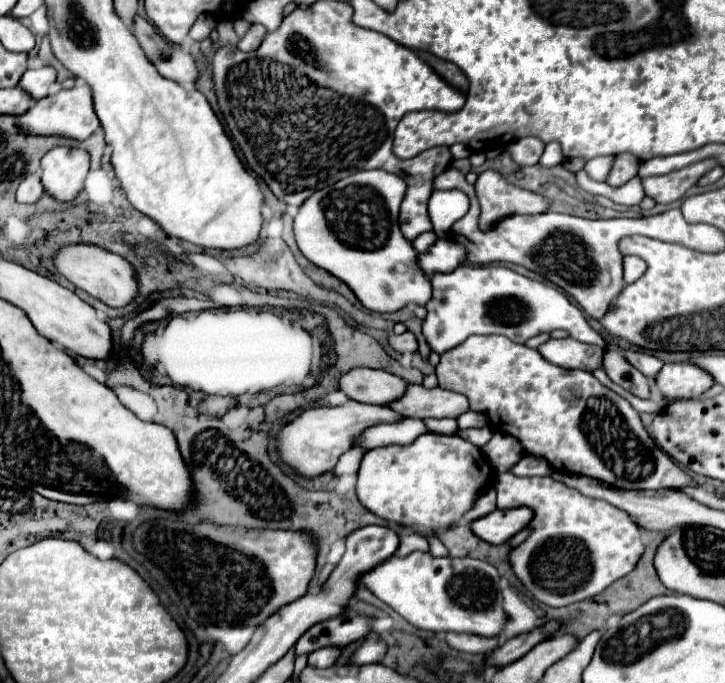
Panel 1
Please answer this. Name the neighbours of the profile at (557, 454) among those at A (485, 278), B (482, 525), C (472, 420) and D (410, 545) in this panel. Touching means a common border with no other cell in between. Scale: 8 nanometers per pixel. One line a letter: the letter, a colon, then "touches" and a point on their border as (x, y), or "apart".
A: touches (485, 335)
B: apart
C: touches (482, 413)
D: apart

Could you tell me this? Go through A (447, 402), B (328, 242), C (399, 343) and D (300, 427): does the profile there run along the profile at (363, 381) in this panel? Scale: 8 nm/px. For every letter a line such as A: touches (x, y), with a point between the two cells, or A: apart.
A: touches (401, 397)
B: apart
C: apart
D: touches (367, 402)

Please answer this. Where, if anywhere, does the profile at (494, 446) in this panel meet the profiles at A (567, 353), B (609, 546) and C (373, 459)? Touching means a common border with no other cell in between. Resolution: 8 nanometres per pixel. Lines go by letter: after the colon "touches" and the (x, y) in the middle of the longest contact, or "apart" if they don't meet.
A: apart
B: touches (502, 473)
C: touches (487, 461)

